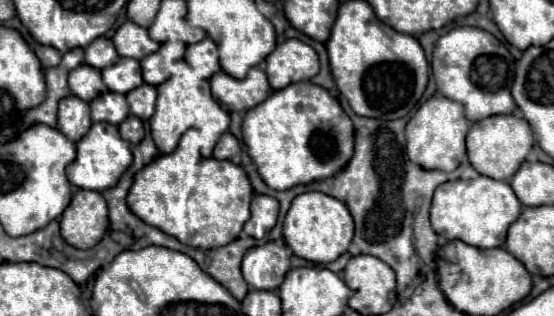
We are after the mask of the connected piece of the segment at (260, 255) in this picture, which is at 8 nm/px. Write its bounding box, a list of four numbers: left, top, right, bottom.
[241,242,289,290]

